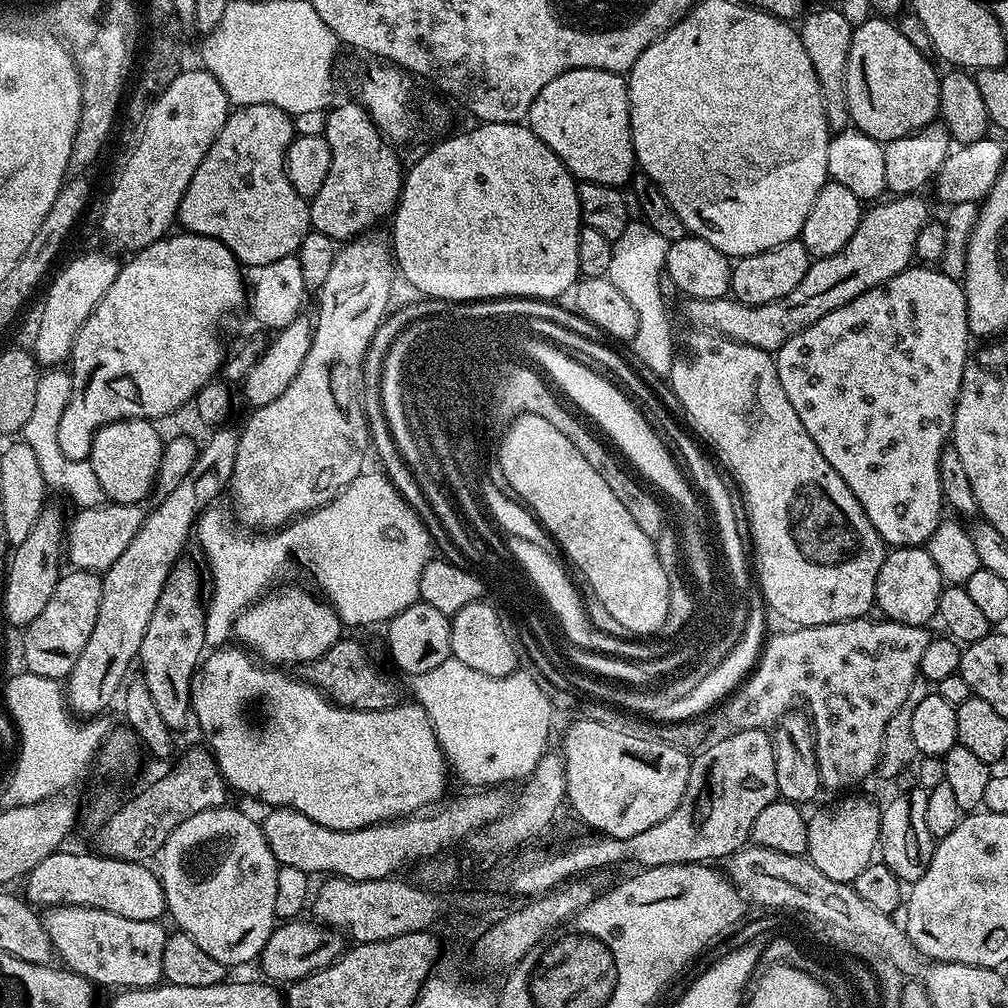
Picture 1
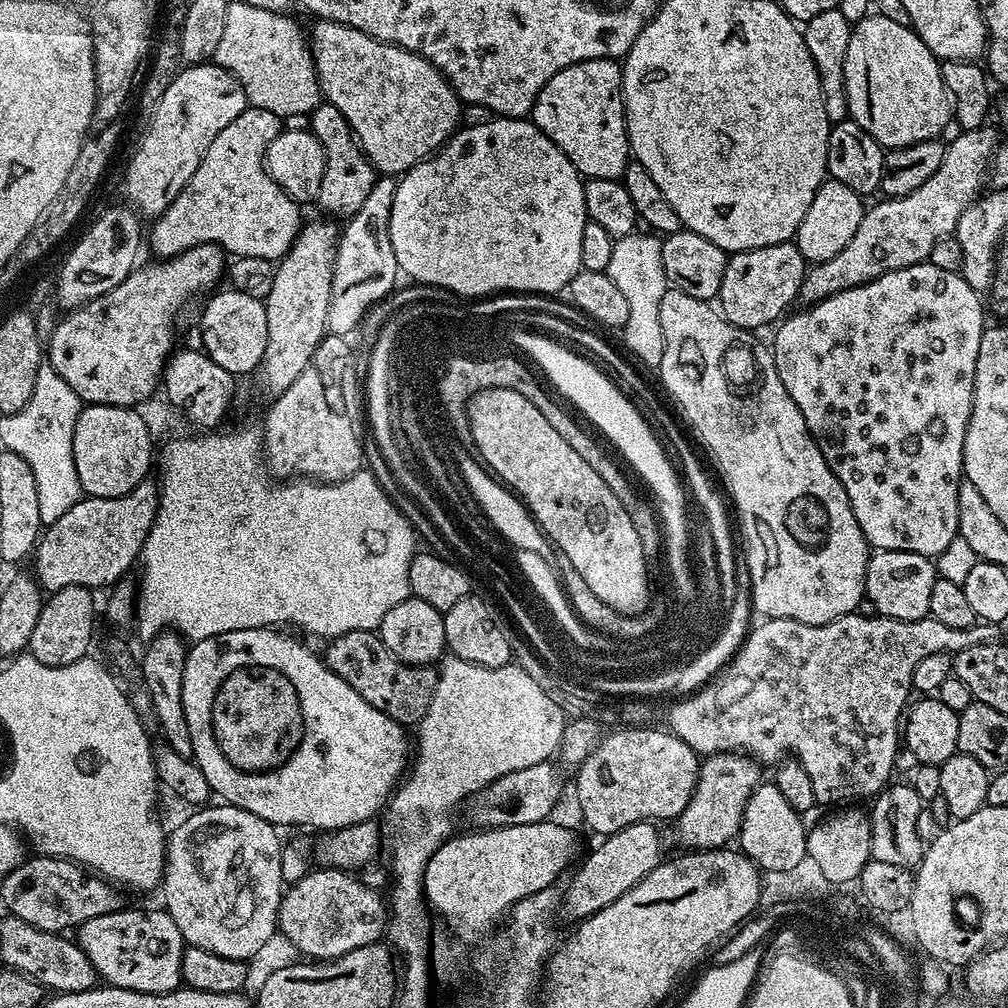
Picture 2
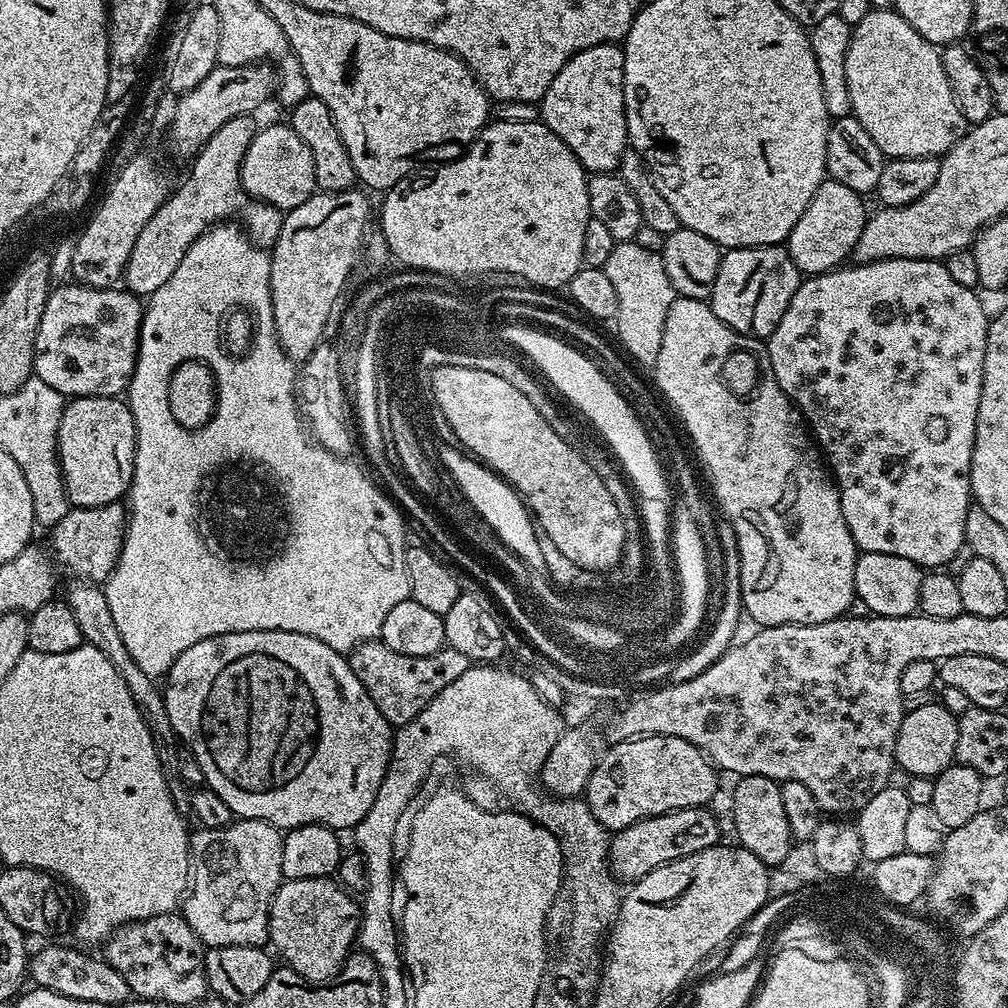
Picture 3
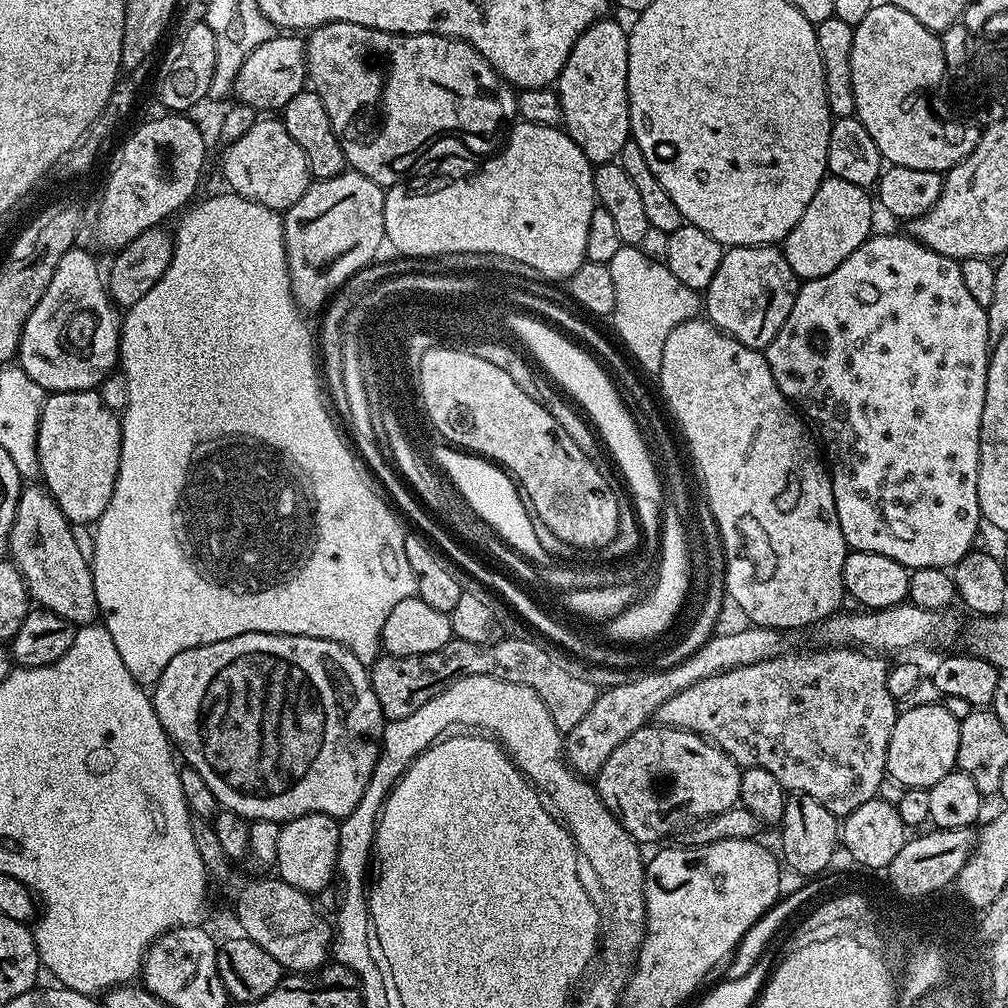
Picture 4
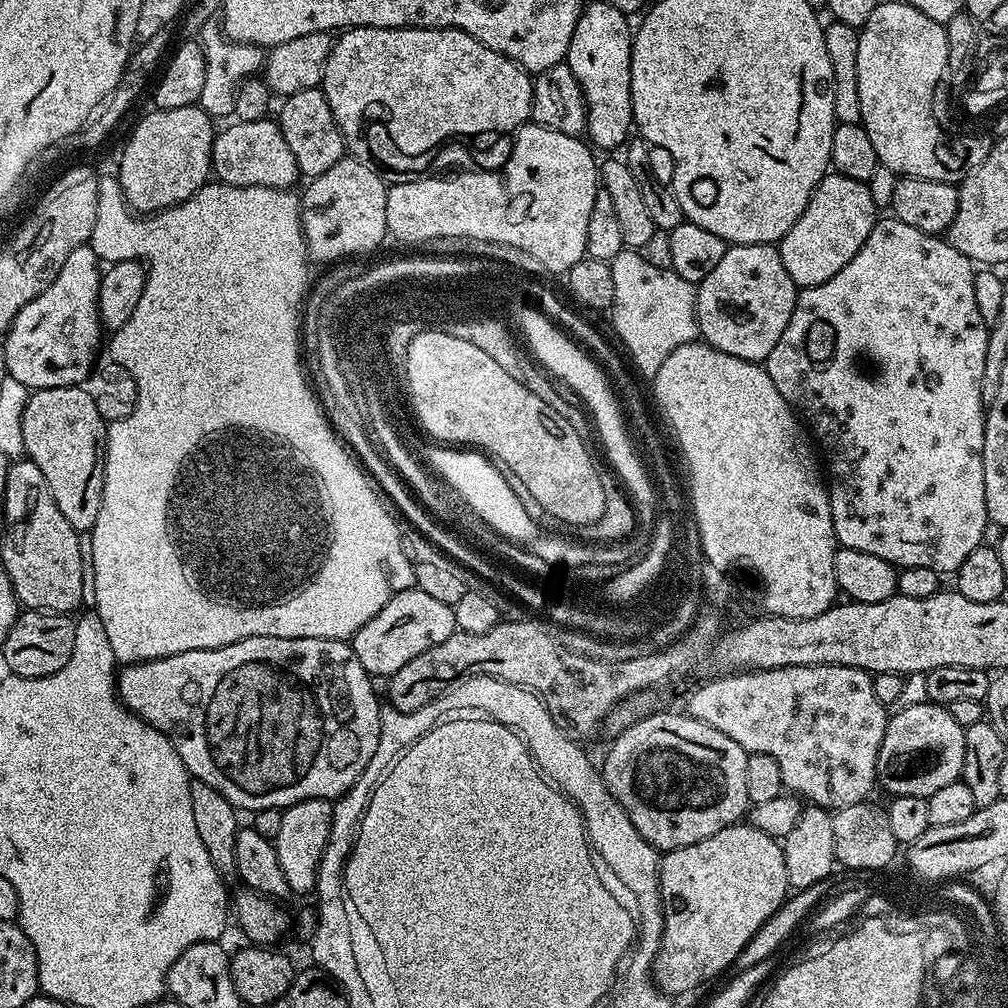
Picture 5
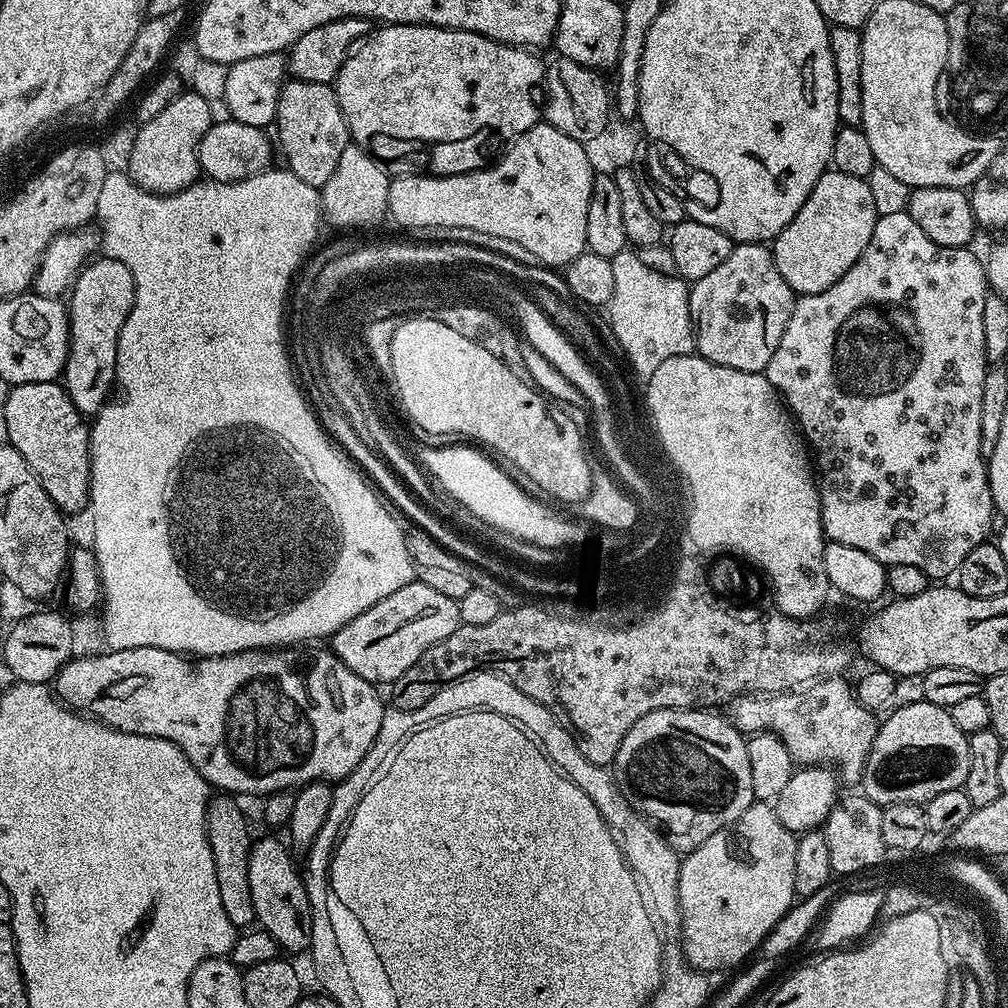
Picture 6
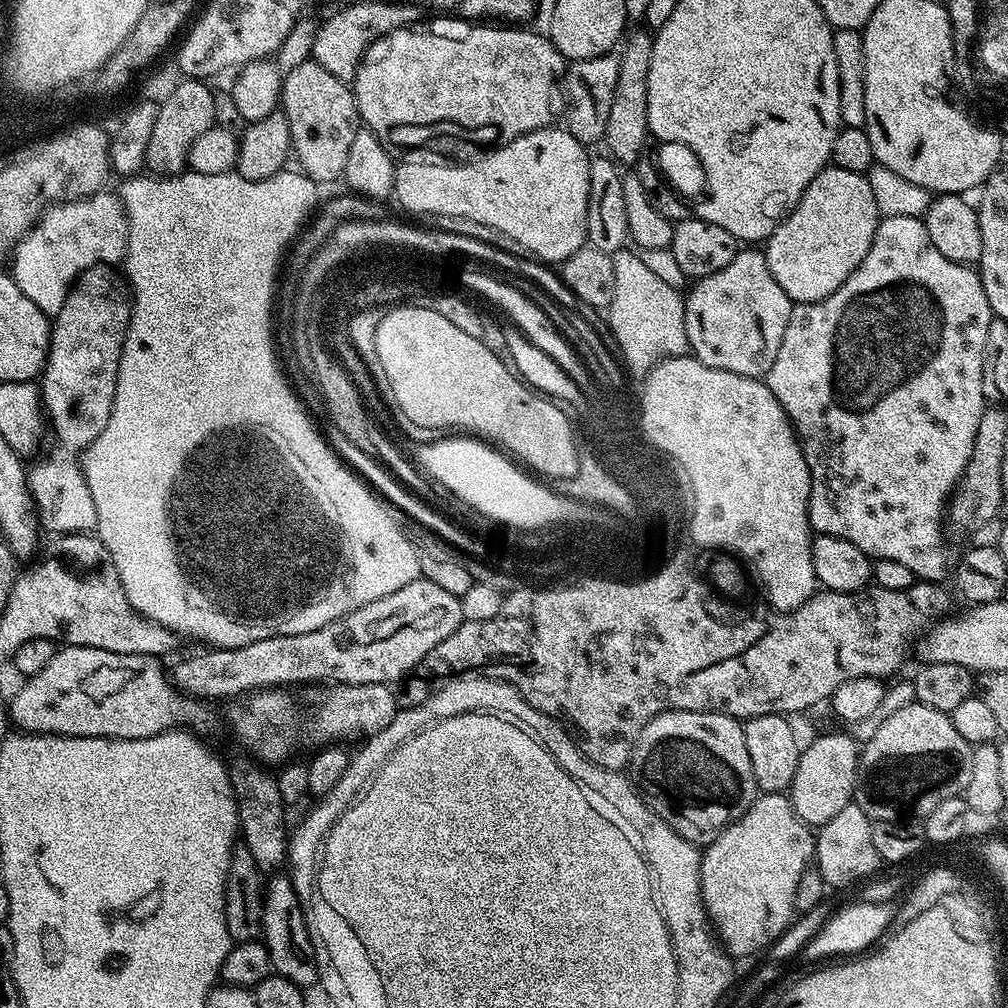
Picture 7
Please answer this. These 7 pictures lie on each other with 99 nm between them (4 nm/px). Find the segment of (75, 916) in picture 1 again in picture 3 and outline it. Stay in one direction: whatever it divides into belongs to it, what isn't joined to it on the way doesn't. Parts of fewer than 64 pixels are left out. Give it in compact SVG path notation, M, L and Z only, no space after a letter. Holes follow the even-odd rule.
M167 912L149 920L133 920L130 924L123 924L109 935L103 948L103 959L114 966L122 978L126 978L126 986L130 986L133 997L166 1002L170 1006L196 1006L209 995L204 969L206 948L198 934L190 930L183 915Z

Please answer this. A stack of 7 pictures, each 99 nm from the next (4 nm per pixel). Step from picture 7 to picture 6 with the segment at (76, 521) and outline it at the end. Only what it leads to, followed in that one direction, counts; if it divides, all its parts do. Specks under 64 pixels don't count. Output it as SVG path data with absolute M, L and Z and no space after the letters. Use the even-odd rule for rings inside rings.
M101 255L100 260L93 259L80 269L70 289L71 300L67 303L68 309L68 361L64 364L62 383L68 391L68 396L74 402L74 406L85 417L95 417L96 413L104 407L109 399L108 391L112 384L117 383L116 359L118 358L118 338L122 334L122 326L126 326L126 318L134 306L134 274L122 262L114 258Z

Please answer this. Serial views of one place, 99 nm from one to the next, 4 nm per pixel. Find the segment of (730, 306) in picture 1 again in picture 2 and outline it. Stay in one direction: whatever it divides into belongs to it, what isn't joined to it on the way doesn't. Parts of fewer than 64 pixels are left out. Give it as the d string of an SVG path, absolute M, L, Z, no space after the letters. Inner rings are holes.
M985 126L969 132L961 131L960 136L953 138L952 145L949 143L945 147L942 166L938 166L938 170L933 176L924 185L918 186L918 190L914 190L914 194L884 198L881 199L881 204L876 204L873 208L871 205L865 211L862 222L858 222L858 231L854 233L854 238L850 242L846 242L846 247L840 253L834 254L834 258L821 264L811 265L805 271L798 297L799 303L811 306L842 290L850 290L854 286L862 286L874 278L882 278L882 274L890 274L894 270L902 270L906 266L925 263L929 259L931 251L934 250L934 246L955 233L958 218L962 218L962 212L974 203L985 187L983 184L986 184L986 177L989 175L998 143L997 129L992 128Z

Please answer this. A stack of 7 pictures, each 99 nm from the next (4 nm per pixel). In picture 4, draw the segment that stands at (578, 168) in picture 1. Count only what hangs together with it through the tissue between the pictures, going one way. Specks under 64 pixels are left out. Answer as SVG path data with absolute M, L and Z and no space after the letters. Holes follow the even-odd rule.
M605 18L591 24L574 42L570 58L556 79L554 91L560 100L560 119L563 131L586 154L593 165L615 161L622 146L629 140L632 127L628 117L628 32L616 20Z

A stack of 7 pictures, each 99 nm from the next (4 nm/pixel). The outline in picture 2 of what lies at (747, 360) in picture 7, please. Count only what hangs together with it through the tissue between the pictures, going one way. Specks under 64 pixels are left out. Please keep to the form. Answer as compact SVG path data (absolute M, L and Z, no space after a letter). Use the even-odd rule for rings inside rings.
M792 242L731 253L726 274L722 274L719 311L724 319L739 328L760 330L756 328L764 328L772 323L775 325L789 311L787 308L797 303L805 271L806 262Z

